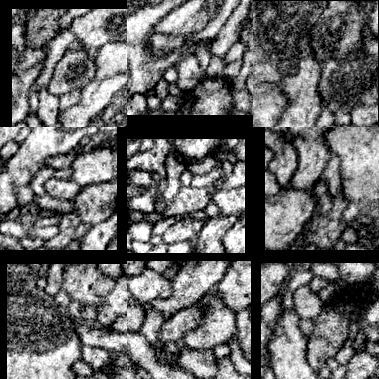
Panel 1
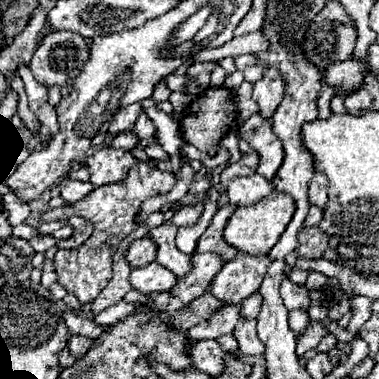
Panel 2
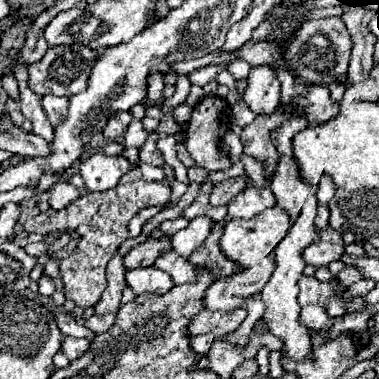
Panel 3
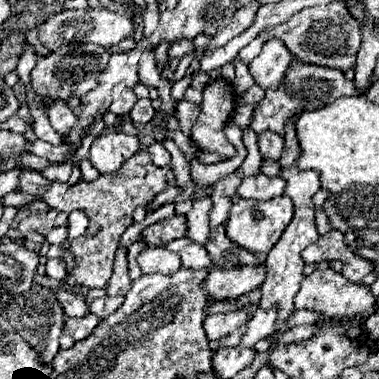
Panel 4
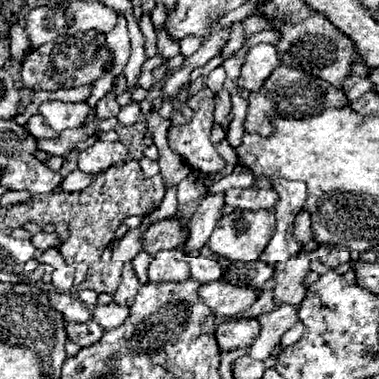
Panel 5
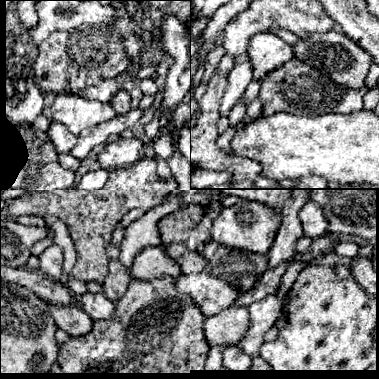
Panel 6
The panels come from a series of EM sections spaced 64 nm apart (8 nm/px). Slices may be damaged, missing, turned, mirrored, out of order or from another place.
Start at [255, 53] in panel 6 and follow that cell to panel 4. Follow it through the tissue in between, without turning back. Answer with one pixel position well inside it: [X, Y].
[269, 71]

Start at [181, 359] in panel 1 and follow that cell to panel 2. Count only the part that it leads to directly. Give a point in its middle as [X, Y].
[207, 356]

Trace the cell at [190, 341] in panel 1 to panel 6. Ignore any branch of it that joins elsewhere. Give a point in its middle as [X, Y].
[227, 328]

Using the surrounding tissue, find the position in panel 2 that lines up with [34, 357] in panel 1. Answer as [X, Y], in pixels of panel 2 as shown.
[27, 352]

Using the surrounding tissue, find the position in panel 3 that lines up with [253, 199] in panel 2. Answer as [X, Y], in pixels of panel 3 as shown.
[252, 209]

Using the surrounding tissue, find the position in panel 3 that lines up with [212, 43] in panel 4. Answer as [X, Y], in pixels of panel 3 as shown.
[204, 60]

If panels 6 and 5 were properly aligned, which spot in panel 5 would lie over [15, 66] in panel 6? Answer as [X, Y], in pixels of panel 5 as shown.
[0, 74]

